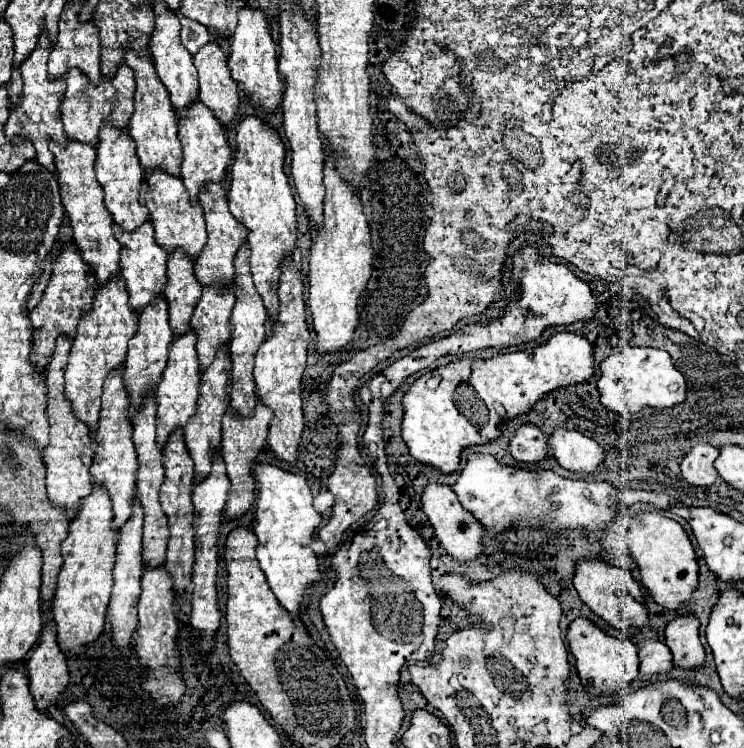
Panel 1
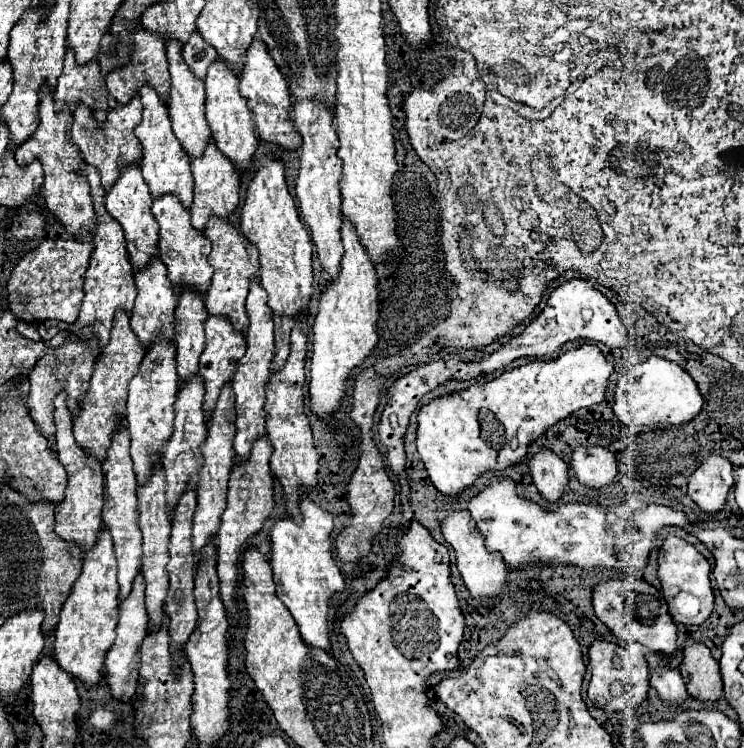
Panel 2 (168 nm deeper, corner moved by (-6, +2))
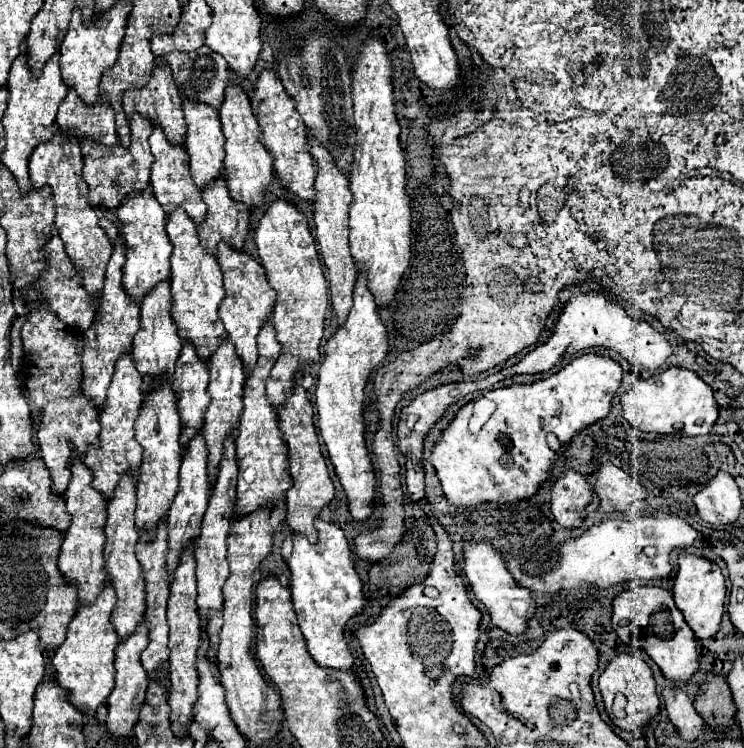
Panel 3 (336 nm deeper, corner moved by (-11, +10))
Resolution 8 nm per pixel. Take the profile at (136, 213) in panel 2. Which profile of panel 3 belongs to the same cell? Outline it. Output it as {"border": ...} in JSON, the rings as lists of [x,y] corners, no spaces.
{"border":[[[152,190],[132,192],[116,208],[116,218],[120,222],[120,234],[126,246],[126,260],[122,266],[122,286],[132,302],[140,304],[144,296],[156,288],[162,280],[170,280],[170,254],[172,242],[166,234],[166,214],[160,208],[158,200],[152,196]]]}

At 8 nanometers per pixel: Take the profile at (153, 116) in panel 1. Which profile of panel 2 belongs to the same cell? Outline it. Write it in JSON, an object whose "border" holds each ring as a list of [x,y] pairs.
{"border":[[[143,86],[139,90],[139,96],[141,96],[141,104],[143,104],[143,120],[135,128],[135,136],[139,138],[139,142],[143,146],[141,172],[143,172],[145,182],[151,188],[151,196],[157,198],[157,196],[169,192],[169,194],[179,196],[183,206],[189,208],[193,202],[193,176],[191,176],[191,168],[189,168],[189,156],[187,156],[187,152],[183,152],[183,146],[179,144],[179,140],[175,138],[175,134],[171,130],[171,118],[169,118],[167,106],[161,100],[161,96],[157,96],[153,86]]]}

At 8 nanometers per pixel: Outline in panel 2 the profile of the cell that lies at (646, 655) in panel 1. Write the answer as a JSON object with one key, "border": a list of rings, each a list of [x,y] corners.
{"border":[[[655,666],[651,670],[651,686],[669,704],[675,704],[675,702],[687,698],[687,688],[683,684],[683,676],[679,670],[675,670],[671,666]]]}

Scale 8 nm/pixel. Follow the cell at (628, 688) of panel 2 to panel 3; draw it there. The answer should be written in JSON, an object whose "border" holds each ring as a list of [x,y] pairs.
{"border":[[[616,654],[614,660],[606,666],[606,670],[600,674],[600,680],[598,680],[598,686],[600,686],[600,692],[602,692],[602,698],[604,698],[604,708],[608,714],[612,714],[612,702],[616,698],[616,694],[624,694],[626,696],[626,716],[622,720],[616,720],[616,726],[622,728],[622,730],[628,730],[628,732],[634,732],[638,728],[642,728],[644,724],[648,724],[660,710],[660,700],[658,700],[658,694],[656,694],[656,686],[654,686],[654,678],[652,678],[652,670],[650,666],[632,656],[632,654]]]}

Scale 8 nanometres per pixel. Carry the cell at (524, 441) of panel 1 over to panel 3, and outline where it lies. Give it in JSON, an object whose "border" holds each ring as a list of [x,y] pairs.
{"border":[[[574,470],[564,472],[552,486],[552,514],[564,528],[580,528],[586,518],[586,506],[592,500],[592,486]]]}

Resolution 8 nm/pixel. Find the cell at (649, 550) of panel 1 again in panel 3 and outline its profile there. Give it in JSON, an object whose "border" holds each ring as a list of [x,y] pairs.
{"border":[[[680,554],[678,574],[674,580],[674,602],[684,614],[686,624],[692,628],[698,640],[714,638],[720,628],[722,614],[724,614],[724,602],[726,602],[726,584],[724,584],[724,576],[720,568],[706,558],[698,558],[692,554]]]}

